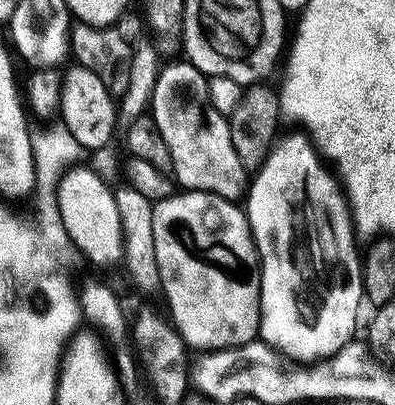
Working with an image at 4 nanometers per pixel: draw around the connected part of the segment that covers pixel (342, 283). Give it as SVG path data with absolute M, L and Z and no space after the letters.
M303 132L288 133L279 138L268 150L268 155L264 162L260 164L259 169L255 170L250 184L246 189L246 216L248 218L248 227L252 232L252 239L256 244L256 255L260 259L260 332L259 340L284 355L285 358L292 358L301 363L311 363L320 361L326 357L335 355L335 353L353 340L356 329L356 316L360 313L360 305L364 301L364 284L362 283L362 253L358 248L356 250L356 241L358 234L352 223L352 211L344 192L344 186L340 184L335 172L322 160L316 147L312 143L311 137Z

